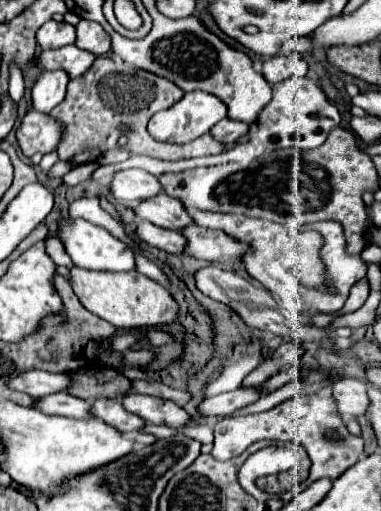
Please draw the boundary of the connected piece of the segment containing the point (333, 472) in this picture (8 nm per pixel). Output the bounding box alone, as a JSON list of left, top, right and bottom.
[211,396,363,490]

